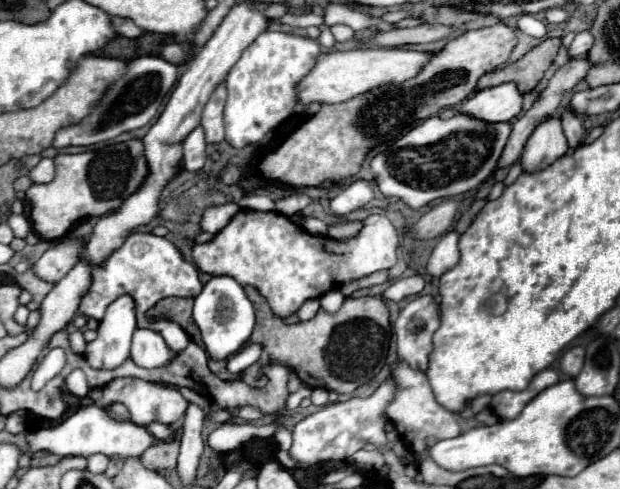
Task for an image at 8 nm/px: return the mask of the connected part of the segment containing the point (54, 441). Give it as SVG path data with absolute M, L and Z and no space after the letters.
M88 405L78 409L74 415L70 415L66 421L62 421L56 427L50 429L38 429L38 431L24 431L24 439L28 445L28 451L50 451L56 455L82 455L90 457L94 453L104 455L122 455L122 457L140 457L154 441L144 427L134 423L118 423L108 417L108 413L98 405Z

